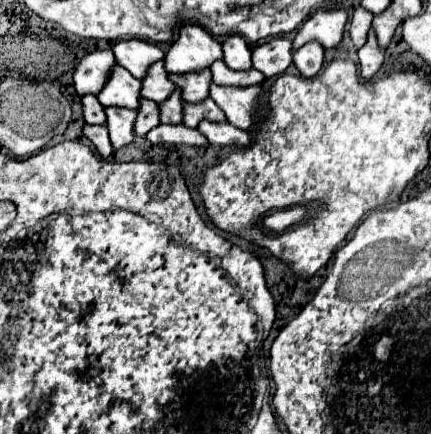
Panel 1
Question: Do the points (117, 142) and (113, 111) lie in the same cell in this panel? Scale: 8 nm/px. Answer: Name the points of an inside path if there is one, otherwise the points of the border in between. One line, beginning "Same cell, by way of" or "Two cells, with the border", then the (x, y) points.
Same cell, by way of (114, 127)

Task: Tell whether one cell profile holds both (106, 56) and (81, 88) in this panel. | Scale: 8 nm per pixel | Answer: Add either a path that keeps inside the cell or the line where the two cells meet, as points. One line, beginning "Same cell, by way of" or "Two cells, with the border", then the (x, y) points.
Same cell, by way of (99, 73)

